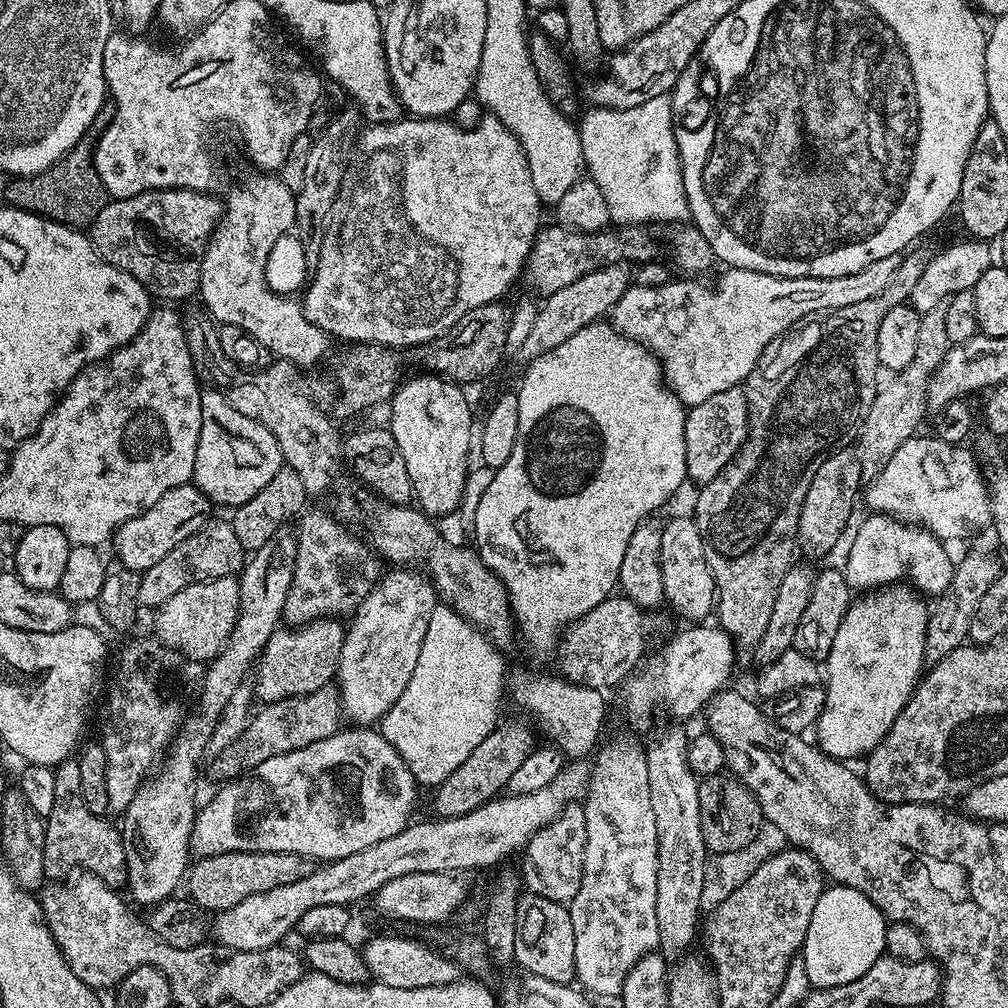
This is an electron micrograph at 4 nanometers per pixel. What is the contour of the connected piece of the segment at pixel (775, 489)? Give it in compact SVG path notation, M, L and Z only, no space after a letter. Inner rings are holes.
M919 248L901 259L898 270L894 270L894 278L890 278L882 294L809 319L768 343L768 349L744 380L742 387L748 407L748 433L744 444L723 473L697 491L700 493L696 496L694 511L708 569L712 572L714 616L716 612L719 627L734 641L734 652L739 659L741 656L751 661L758 642L762 642L762 634L766 634L778 586L782 586L782 578L794 563L792 555L798 552L798 518L802 514L802 498L806 498L806 490L810 490L810 481L831 452L847 445L848 439L859 433L860 423L874 402L878 387L876 372L881 371L878 326L882 326L882 318L886 318L894 306L911 297L918 278L922 278L931 262L933 249Z

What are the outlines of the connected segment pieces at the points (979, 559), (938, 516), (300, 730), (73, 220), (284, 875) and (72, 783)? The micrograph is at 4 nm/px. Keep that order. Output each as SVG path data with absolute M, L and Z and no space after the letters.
M972 552L969 556L955 561L952 577L946 590L935 597L928 614L925 665L931 666L942 662L946 654L950 654L956 648L961 648L966 643L972 631L972 619L976 617L978 602L982 602L986 590L990 590L990 582L994 582L994 578L1001 570L1002 564L999 564L988 552Z
M917 434L912 436L882 466L882 470L863 489L862 500L869 504L871 511L876 514L895 516L897 520L911 522L921 528L933 532L941 542L948 540L968 540L976 536L984 527L992 524L992 511L988 501L988 485L977 457L968 452L960 444L951 444L936 439L935 435Z
M332 686L314 690L314 694L264 704L261 709L260 713L257 711L251 717L248 728L236 741L214 756L212 776L220 780L216 782L231 782L258 767L262 762L266 762L266 758L302 750L314 742L322 742L322 738L330 738L342 728L340 694Z
M115 107L101 108L86 134L64 157L38 174L9 179L8 188L2 194L3 199L8 199L7 203L13 208L33 212L35 216L64 224L68 228L91 229L94 218L98 218L102 206L106 206L110 199L106 186L102 186L102 178L98 178L94 149L115 113Z
M231 852L206 856L197 859L187 873L187 895L192 903L209 914L225 912L232 906L238 906L252 894L278 890L278 886L290 886L290 882L298 882L301 878L308 877L317 867L315 860L285 852Z
M69 758L54 768L54 806L44 821L46 846L44 847L44 877L55 882L65 876L83 870L94 874L108 885L120 888L127 883L128 863L124 853L124 837L121 829L111 824L111 819L94 814L90 806L86 806L86 798L82 798L82 778L78 771L78 759Z

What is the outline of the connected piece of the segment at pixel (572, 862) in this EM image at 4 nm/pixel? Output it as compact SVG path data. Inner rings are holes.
M573 802L558 814L553 824L547 824L528 840L523 849L522 884L531 895L550 898L567 905L582 886L582 866L586 854L586 814L579 803Z

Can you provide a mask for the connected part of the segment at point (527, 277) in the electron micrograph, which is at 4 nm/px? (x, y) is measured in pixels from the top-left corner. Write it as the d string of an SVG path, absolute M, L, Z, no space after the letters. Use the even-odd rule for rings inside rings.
M552 222L552 225L541 227L536 234L536 241L532 243L532 249L528 251L528 259L524 261L522 280L525 280L536 292L541 292L541 297L547 297L556 290L565 289L570 282L575 282L583 275L590 274L595 268L600 268L605 264L623 264L625 262L656 262L664 252L664 240L668 243L667 263L673 269L677 268L679 275L684 278L700 278L703 272L708 272L714 265L714 253L710 242L700 233L695 226L688 222L677 222L675 224L663 225L662 231L659 227L648 224L634 224L631 226L620 226L613 230L601 230L599 232L581 232L572 226L565 226L559 222Z

